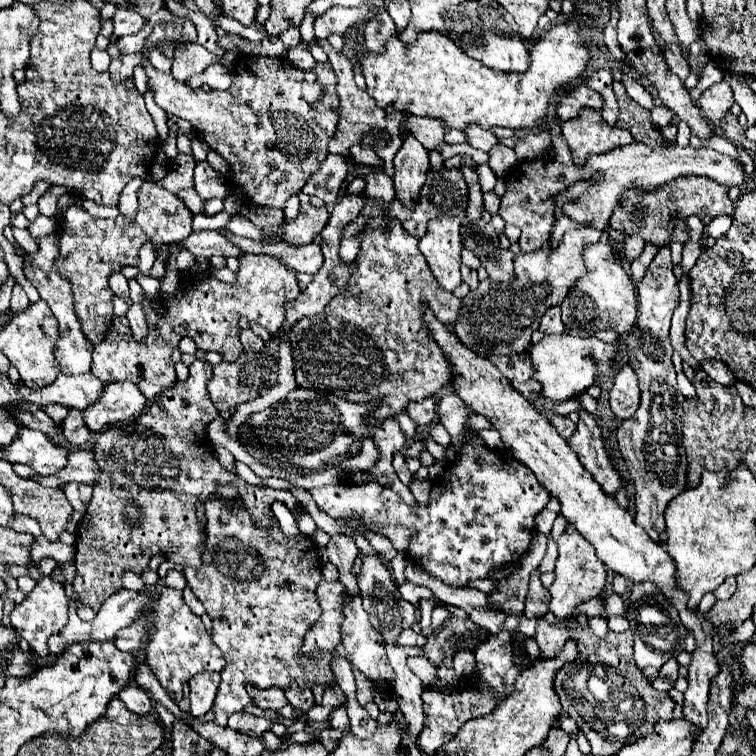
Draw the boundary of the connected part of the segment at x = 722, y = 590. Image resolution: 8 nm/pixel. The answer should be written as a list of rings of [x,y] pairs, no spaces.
[[[730,578],[730,580],[726,580],[726,582],[714,592],[714,596],[716,596],[718,600],[724,600],[724,598],[730,598],[734,592],[736,592],[736,578]]]

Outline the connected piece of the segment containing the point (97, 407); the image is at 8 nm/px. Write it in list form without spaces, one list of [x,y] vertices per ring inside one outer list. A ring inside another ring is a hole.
[[[130,380],[112,382],[106,386],[102,398],[86,408],[84,420],[92,432],[102,432],[104,426],[126,424],[142,414],[146,398]]]

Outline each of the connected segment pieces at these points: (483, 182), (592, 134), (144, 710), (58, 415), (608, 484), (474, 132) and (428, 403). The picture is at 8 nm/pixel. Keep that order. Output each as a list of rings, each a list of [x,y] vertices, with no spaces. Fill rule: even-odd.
[[[476,164],[474,170],[478,170],[478,180],[480,180],[480,188],[482,192],[492,192],[494,184],[496,184],[496,176],[490,170],[488,164]]]
[[[582,108],[580,114],[572,120],[560,124],[562,136],[566,138],[574,164],[586,164],[588,156],[602,154],[614,148],[632,144],[634,138],[628,130],[608,126],[598,110]]]
[[[128,684],[126,688],[122,688],[122,692],[118,692],[118,698],[126,704],[126,708],[134,714],[150,714],[152,712],[152,698],[146,690],[142,690],[136,684]]]
[[[48,404],[48,406],[44,408],[44,412],[46,412],[56,424],[60,424],[60,422],[68,416],[68,408],[64,408],[64,406],[60,406],[60,404]]]
[[[586,410],[580,412],[578,428],[568,440],[568,444],[570,448],[574,448],[580,464],[584,464],[584,468],[594,476],[594,480],[602,486],[602,490],[608,496],[616,496],[616,492],[622,486],[620,476],[608,460],[608,452],[602,442],[602,430],[596,418]]]
[[[470,126],[470,128],[464,128],[464,134],[466,134],[466,142],[482,152],[490,152],[496,144],[498,144],[498,138],[486,130],[486,128],[478,128],[478,126]]]
[[[430,396],[430,398],[424,398],[420,402],[410,402],[406,406],[406,410],[418,426],[428,426],[436,414],[436,400]]]

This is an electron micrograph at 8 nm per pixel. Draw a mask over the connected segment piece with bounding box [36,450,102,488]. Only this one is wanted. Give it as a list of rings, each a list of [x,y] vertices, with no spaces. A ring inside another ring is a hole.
[[[76,450],[68,454],[68,464],[62,468],[60,474],[52,476],[36,476],[36,480],[42,486],[64,486],[68,482],[78,482],[78,484],[88,484],[100,478],[98,464],[92,456],[92,450]]]

